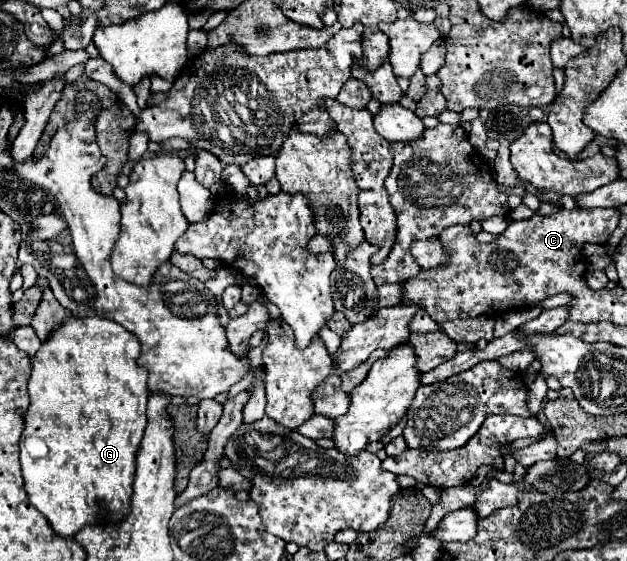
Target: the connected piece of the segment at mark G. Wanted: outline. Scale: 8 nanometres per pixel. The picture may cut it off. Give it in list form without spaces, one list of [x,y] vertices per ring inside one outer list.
[[[91,316],[91,318],[69,318],[65,320],[55,332],[53,336],[39,348],[39,352],[33,356],[31,360],[31,378],[29,378],[29,396],[31,396],[31,404],[29,410],[25,414],[25,430],[19,442],[21,448],[21,468],[23,468],[23,478],[25,478],[25,490],[29,494],[31,504],[35,504],[39,508],[39,512],[47,518],[47,522],[51,524],[53,532],[61,538],[73,538],[85,524],[93,526],[93,524],[113,524],[117,526],[129,512],[131,512],[131,496],[133,496],[133,480],[135,480],[135,456],[139,450],[139,444],[143,440],[145,434],[145,426],[147,426],[147,398],[149,398],[149,390],[147,390],[147,370],[143,370],[137,364],[137,358],[141,354],[141,346],[139,340],[135,338],[135,334],[127,332],[123,326],[119,326],[117,322],[111,322],[107,318],[99,318],[99,316]]]

